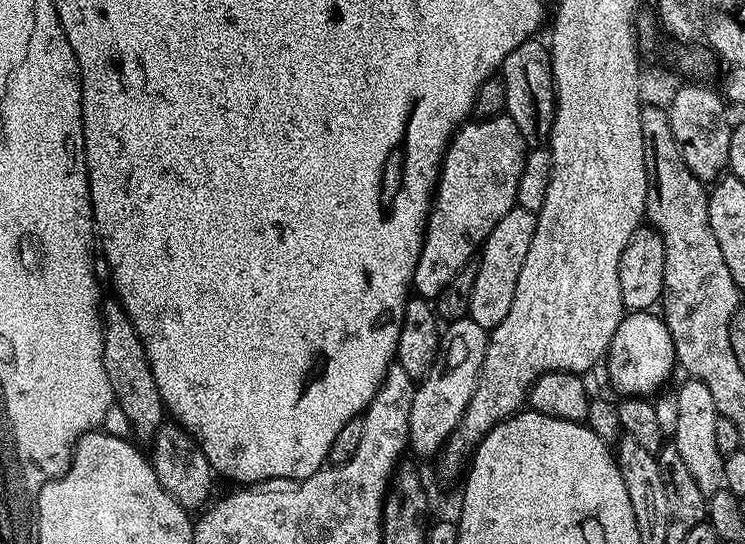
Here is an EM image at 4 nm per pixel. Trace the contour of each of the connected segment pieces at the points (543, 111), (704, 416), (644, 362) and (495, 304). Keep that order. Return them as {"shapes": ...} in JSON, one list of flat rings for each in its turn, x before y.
{"shapes":[[[539,39,527,40,504,59,502,77,505,82,506,115,517,124,528,146,547,141,556,117,556,80,552,77,552,53,539,44]],[[685,379,680,392,675,393,678,402,678,430,674,437,674,447,686,462,694,482,698,482,698,490,702,490,704,497,709,498,724,487,724,457,725,453,718,450,718,441,714,439,714,426,718,413,714,406,714,397,710,390,700,380]],[[645,310,627,313,615,331,606,353,608,376,620,396,649,397,660,389,676,368,673,338,663,317]],[[515,208,489,229,487,242,480,252,480,266,476,268,469,310,510,310,508,302,513,302,519,271,522,270,522,262,526,260,526,253,534,238,536,217,532,211]]]}

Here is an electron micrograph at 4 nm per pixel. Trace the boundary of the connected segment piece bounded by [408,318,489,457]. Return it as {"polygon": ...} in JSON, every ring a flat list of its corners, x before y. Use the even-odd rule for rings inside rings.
{"polygon":[[469,318,454,320,447,325,440,365,434,366,424,379,419,381,411,406,408,448,414,455,433,457,460,424,476,389,482,358,486,358,488,333,489,329]]}

